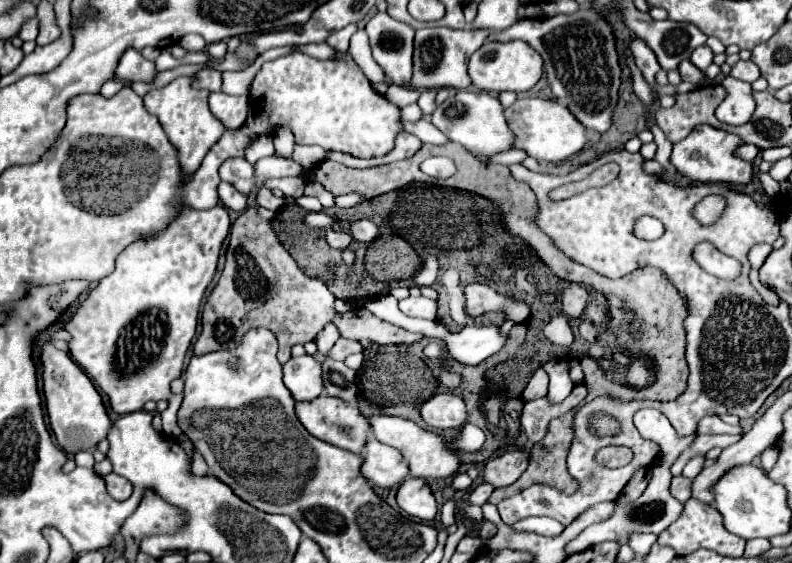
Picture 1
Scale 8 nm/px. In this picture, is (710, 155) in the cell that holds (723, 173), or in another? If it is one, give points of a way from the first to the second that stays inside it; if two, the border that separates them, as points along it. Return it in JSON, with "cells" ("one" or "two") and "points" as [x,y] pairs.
{"cells":"one","points":[[722,161]]}

